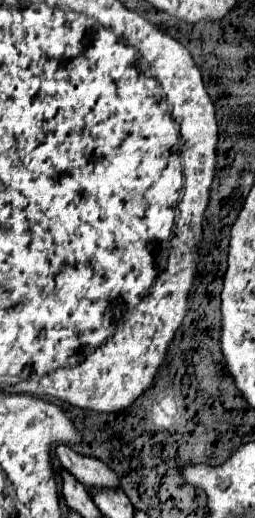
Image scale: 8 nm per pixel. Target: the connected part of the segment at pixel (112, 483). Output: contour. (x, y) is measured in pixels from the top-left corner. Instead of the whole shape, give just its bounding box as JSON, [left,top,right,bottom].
[56,444,120,488]

